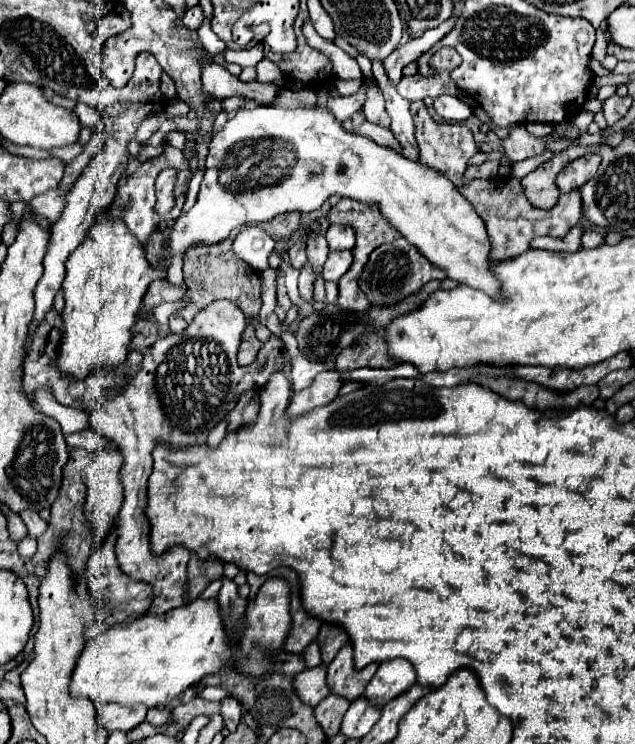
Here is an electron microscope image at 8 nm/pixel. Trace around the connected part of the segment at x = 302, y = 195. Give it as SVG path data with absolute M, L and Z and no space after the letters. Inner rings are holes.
M255 107L241 109L229 119L209 143L207 171L197 203L177 219L167 247L169 257L187 251L195 243L219 243L233 229L263 223L287 211L317 211L331 195L379 203L385 219L389 219L389 223L393 223L393 227L409 243L413 243L421 255L425 255L433 265L445 269L449 279L499 297L497 279L491 273L493 261L489 259L489 237L485 235L485 223L481 223L481 217L473 211L473 207L461 199L461 193L453 187L453 183L449 183L445 175L409 161L389 147L381 147L357 133L347 133L327 109L319 107Z

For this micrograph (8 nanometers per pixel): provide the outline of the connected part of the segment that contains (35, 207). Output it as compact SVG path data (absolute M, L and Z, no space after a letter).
M51 189L47 193L41 193L41 195L35 195L31 201L29 201L29 209L35 213L35 215L41 215L41 217L47 217L49 221L57 221L61 211L65 207L65 195L61 195L59 189Z

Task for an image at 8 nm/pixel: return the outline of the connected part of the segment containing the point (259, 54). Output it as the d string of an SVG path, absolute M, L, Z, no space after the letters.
M251 47L251 49L243 49L243 51L231 51L227 49L223 53L223 57L231 63L237 63L241 67L249 67L249 65L257 65L263 59L263 47Z

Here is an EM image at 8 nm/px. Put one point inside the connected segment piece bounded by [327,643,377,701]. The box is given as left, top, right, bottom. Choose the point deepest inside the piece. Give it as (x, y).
(342, 679)

